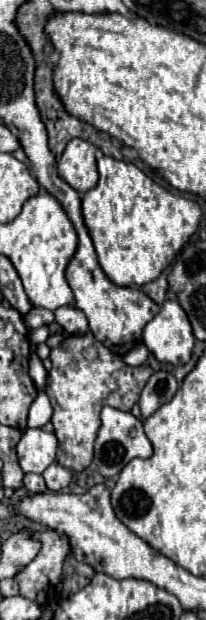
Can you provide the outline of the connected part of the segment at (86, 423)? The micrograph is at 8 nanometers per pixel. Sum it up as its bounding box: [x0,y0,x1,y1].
[46,332,153,472]

